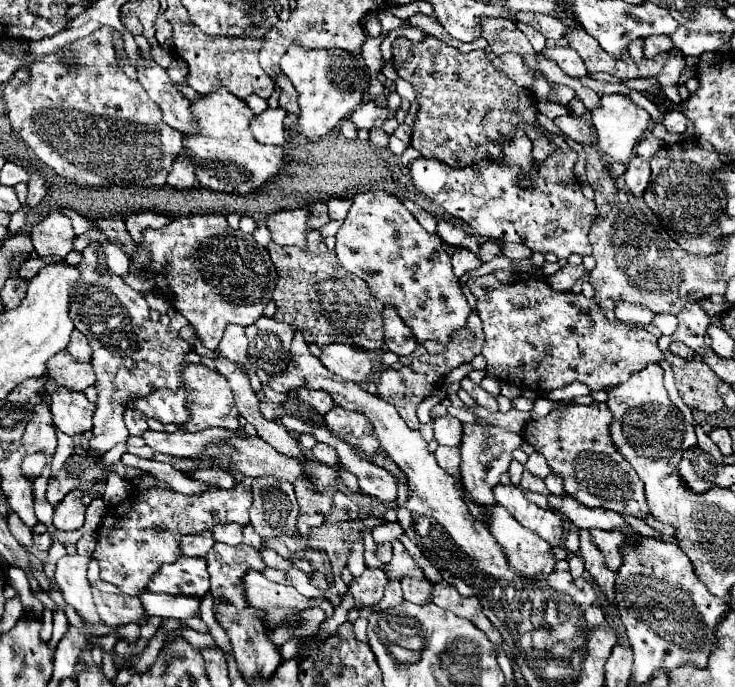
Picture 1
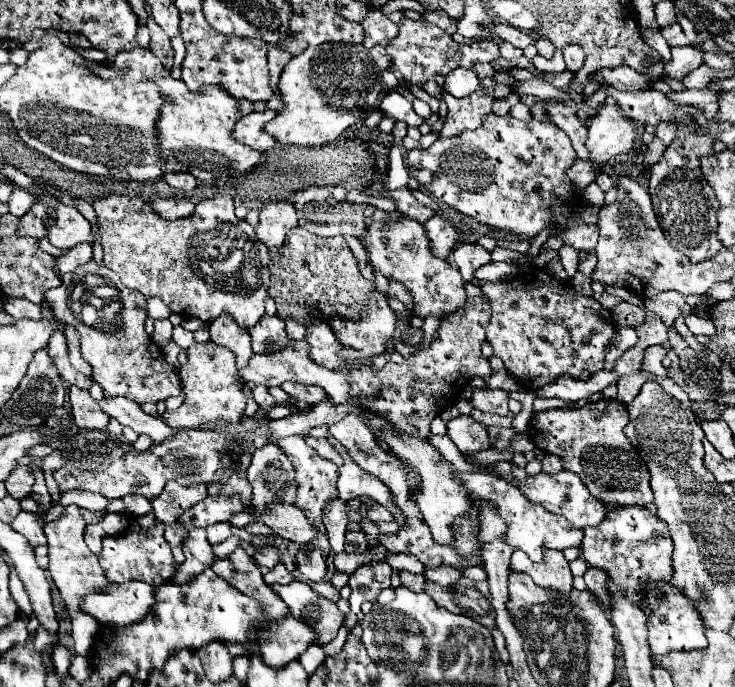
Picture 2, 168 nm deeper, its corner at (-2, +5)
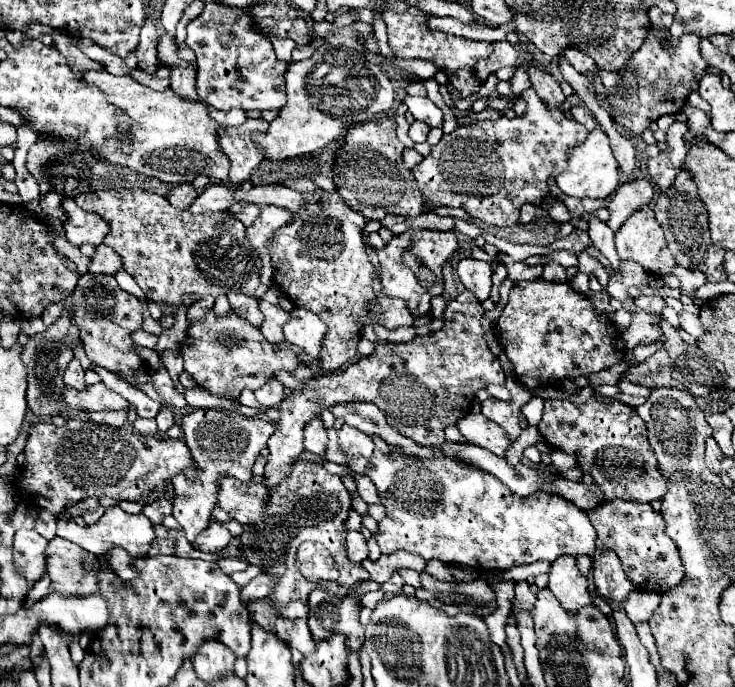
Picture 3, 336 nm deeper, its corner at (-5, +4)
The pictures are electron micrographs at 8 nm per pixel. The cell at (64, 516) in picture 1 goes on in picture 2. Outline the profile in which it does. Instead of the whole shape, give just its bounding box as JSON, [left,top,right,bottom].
[45,504,109,612]

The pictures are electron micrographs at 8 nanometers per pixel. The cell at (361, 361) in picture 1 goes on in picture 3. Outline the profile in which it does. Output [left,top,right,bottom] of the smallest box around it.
[284,309,326,359]

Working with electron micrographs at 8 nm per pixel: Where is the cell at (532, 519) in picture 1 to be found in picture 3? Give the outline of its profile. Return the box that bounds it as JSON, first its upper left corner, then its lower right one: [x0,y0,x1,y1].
[338,425,596,571]

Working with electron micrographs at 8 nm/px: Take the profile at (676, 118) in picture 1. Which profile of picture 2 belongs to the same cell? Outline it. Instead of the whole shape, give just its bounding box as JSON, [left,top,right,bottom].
[655,122,677,146]

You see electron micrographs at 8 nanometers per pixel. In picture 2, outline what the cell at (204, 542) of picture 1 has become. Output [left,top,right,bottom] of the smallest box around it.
[165,526,187,564]

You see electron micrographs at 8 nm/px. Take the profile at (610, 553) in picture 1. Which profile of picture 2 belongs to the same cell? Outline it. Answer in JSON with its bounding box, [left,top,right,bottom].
[581,506,673,604]

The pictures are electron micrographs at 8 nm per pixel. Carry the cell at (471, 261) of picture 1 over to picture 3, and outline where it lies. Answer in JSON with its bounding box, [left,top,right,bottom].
[458,259,492,301]

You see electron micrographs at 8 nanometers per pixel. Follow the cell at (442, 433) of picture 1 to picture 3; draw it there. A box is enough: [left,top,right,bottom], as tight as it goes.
[458,413,510,457]

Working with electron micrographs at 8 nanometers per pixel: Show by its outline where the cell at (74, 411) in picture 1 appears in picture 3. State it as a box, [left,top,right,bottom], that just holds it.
[86,409,128,427]

